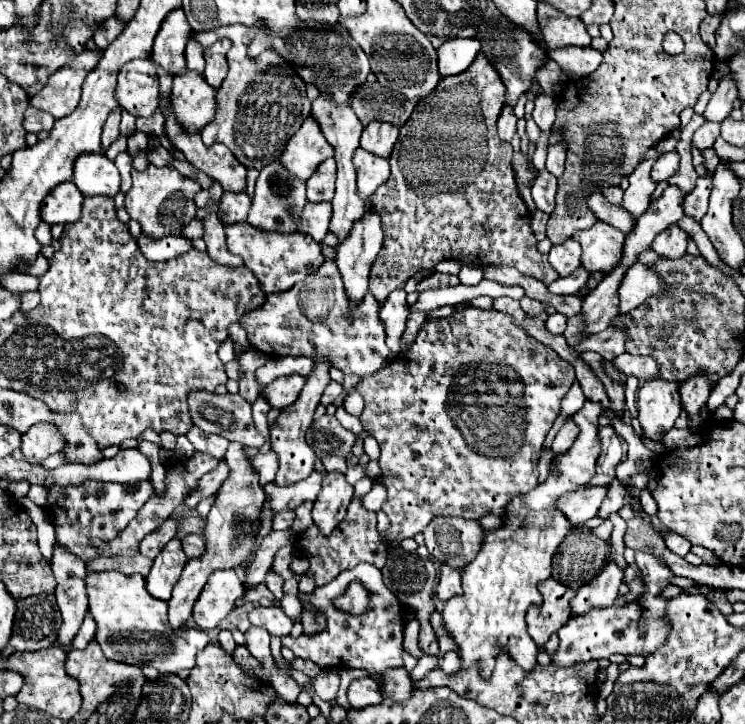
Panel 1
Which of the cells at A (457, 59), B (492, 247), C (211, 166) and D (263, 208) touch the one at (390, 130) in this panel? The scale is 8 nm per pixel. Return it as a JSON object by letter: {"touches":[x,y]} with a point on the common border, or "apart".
{"A":"apart","B":{"touches":[395,142]},"C":"apart","D":"apart"}

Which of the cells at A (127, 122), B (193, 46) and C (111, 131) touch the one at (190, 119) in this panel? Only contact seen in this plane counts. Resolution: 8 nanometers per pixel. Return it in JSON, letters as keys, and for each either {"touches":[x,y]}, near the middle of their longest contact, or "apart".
{"A":"apart","B":{"touches":[194,70]},"C":"apart"}

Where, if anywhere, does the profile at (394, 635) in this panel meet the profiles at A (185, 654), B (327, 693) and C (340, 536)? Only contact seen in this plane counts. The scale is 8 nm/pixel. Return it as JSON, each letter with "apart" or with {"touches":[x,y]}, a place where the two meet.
{"A":"apart","B":{"touches":[330,667]},"C":{"touches":[352,568]}}

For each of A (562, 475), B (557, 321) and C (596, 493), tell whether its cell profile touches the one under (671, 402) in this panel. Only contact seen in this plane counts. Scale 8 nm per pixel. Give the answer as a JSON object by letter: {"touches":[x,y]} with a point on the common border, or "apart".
{"A":"apart","B":"apart","C":"apart"}

